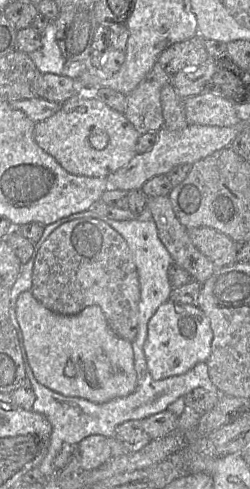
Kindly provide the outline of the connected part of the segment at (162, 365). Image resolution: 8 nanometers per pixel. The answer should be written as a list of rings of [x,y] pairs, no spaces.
[[[172,301],[163,303],[149,321],[143,346],[147,368],[152,378],[163,380],[182,375],[196,364],[207,362],[211,354],[212,339],[210,321],[198,306]]]

